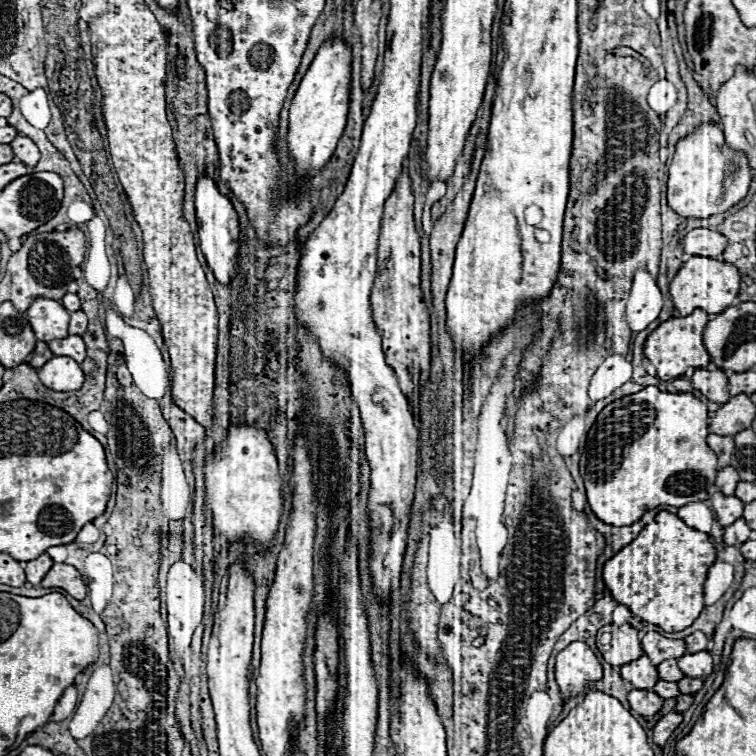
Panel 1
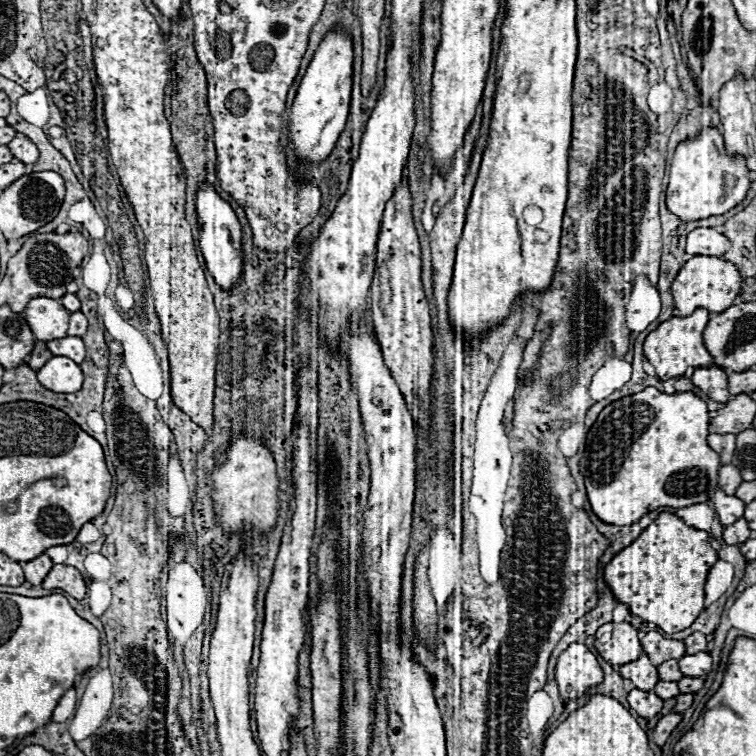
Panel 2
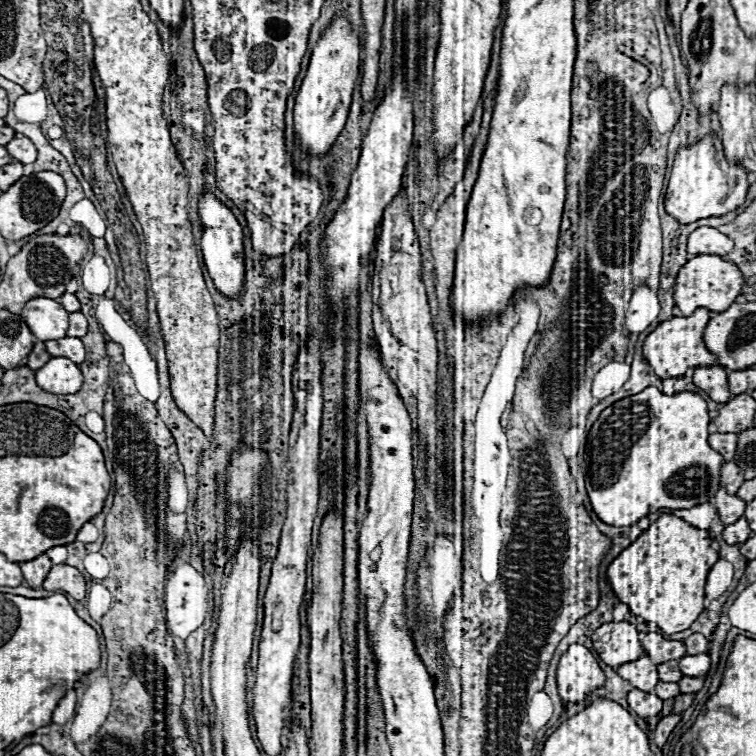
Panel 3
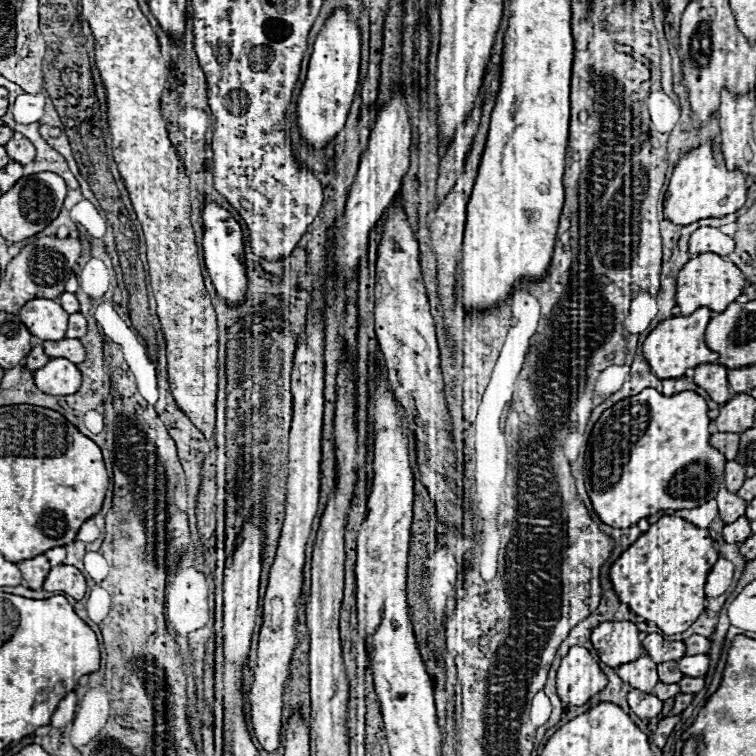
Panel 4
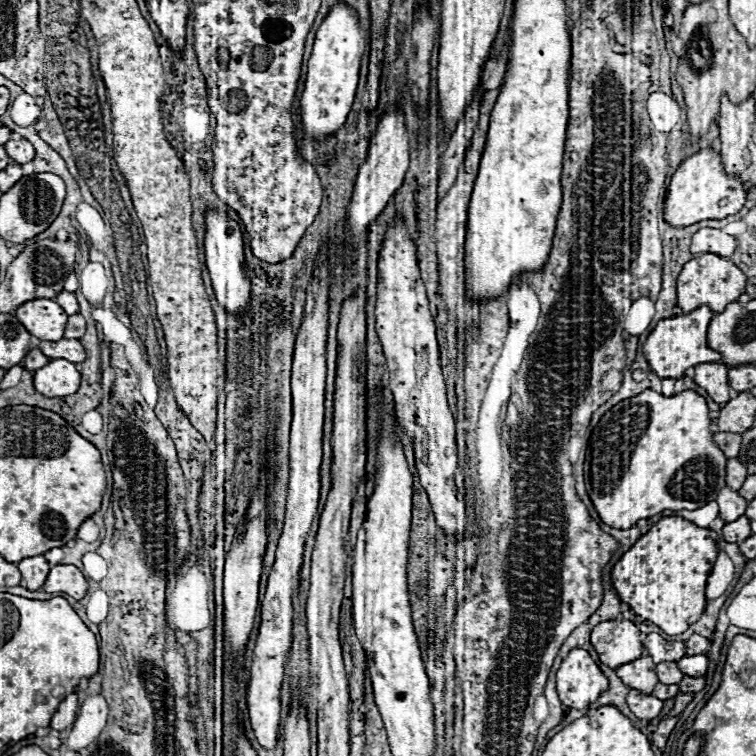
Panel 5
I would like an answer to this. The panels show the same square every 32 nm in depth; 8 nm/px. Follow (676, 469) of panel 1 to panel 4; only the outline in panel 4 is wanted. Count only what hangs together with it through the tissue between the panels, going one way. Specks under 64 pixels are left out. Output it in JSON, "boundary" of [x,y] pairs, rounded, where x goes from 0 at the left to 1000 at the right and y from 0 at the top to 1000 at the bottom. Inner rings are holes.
{"boundary":[[[854,513],[847,521],[825,526],[820,532],[815,532],[810,540],[799,542],[796,550],[791,553],[791,558],[786,561],[783,571],[780,571],[780,582],[778,582],[778,638],[775,638],[778,656],[783,661],[786,677],[794,683],[794,688],[799,693],[804,693],[804,696],[812,696],[812,698],[833,698],[847,685],[857,685],[860,680],[868,680],[868,677],[881,675],[881,672],[886,672],[886,675],[905,675],[905,672],[910,672],[913,675],[913,672],[923,672],[923,669],[934,667],[939,653],[947,653],[958,643],[955,640],[955,624],[958,624],[958,614],[960,614],[958,601],[952,601],[947,593],[939,590],[937,561],[939,561],[939,553],[937,553],[934,529],[929,524],[923,524],[921,519],[913,519],[913,516],[897,519],[897,521],[889,521],[889,524],[878,524],[868,513]]]}

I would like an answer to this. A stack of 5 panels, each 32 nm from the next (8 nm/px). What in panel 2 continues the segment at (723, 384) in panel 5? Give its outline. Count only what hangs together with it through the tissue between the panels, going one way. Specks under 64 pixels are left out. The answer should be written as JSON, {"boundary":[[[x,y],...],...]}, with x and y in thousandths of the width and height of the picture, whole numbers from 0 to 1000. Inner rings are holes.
{"boundary":[[[921,487],[915,505],[944,532],[963,532],[963,497],[955,487]]]}

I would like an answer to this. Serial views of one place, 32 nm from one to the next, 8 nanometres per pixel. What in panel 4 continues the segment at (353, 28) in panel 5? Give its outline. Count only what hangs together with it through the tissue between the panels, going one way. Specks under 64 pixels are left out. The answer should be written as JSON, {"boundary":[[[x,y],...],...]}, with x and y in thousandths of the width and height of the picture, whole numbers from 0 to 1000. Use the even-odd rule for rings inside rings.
{"boundary":[[[444,13],[423,40],[407,85],[407,98],[392,132],[392,167],[397,183],[415,198],[431,196],[455,169],[468,119],[474,114],[476,90],[476,42],[460,16]]]}

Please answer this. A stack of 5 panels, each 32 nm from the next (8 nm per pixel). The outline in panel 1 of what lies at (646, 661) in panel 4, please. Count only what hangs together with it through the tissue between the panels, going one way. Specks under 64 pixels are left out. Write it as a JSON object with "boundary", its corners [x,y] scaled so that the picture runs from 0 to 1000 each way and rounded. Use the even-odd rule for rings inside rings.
{"boundary":[[[847,868],[844,873],[825,878],[820,884],[820,892],[825,894],[825,899],[831,899],[839,910],[847,910],[847,913],[862,913],[868,899],[873,899],[870,886],[857,868]]]}

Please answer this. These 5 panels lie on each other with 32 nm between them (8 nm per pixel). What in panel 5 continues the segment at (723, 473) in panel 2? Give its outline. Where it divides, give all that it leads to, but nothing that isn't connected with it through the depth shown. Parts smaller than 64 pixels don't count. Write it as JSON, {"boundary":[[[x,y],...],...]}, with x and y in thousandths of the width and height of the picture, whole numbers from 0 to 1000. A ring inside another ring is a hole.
{"boundary":[[[974,606],[963,608],[963,614],[960,614],[960,640],[963,640],[963,646],[979,648],[979,640],[984,640],[987,630],[989,630],[987,627],[987,614],[976,611]]]}

